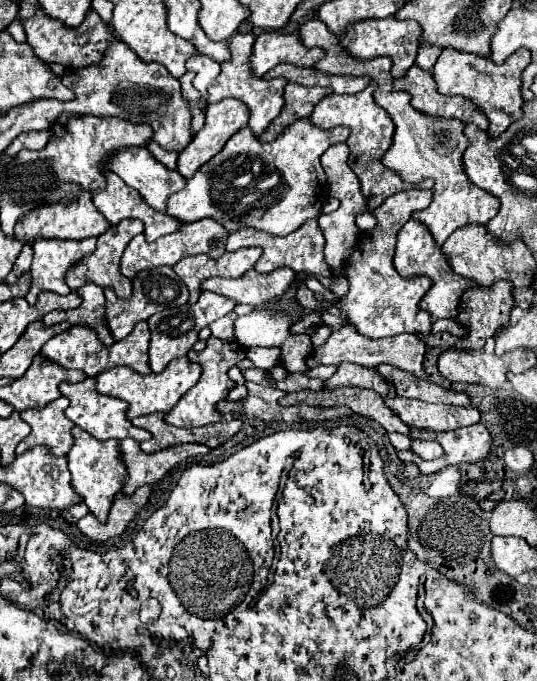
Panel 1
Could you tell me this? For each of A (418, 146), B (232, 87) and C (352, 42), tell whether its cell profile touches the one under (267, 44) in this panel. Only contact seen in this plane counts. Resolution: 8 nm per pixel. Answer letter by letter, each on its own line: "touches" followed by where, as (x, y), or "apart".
A: touches (311, 47)
B: touches (249, 61)
C: apart

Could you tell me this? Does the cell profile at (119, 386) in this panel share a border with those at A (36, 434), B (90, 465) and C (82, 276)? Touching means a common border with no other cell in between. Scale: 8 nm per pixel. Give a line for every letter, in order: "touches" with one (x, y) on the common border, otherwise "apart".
A: apart
B: apart
C: apart

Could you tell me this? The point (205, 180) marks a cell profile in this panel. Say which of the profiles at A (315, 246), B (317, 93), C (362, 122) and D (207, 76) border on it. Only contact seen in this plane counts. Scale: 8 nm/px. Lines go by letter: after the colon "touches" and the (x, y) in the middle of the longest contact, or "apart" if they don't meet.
A: touches (270, 233)
B: touches (281, 131)
C: touches (331, 127)
D: apart

